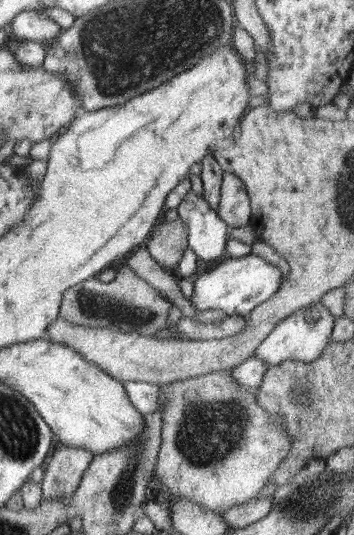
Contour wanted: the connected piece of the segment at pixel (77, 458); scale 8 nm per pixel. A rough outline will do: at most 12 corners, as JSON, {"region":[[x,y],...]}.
{"region":[[70,445],[43,467],[43,498],[69,501],[92,462]]}

